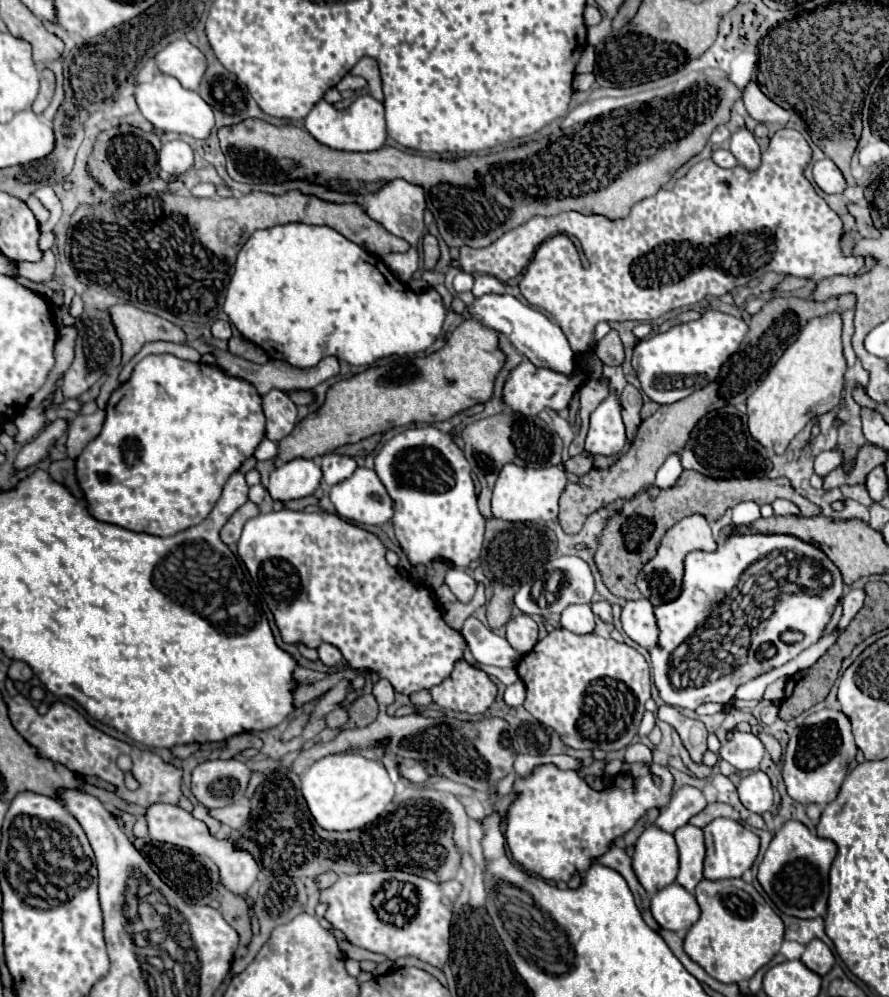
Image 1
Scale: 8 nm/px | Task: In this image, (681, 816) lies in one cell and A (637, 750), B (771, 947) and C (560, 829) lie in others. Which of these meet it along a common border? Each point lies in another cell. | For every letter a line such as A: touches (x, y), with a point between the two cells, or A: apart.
A: apart
B: apart
C: touches (667, 802)

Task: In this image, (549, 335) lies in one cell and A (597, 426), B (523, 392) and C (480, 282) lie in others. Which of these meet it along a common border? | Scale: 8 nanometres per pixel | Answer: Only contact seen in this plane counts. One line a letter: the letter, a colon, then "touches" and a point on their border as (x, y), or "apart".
A: apart
B: touches (551, 369)
C: touches (491, 293)

